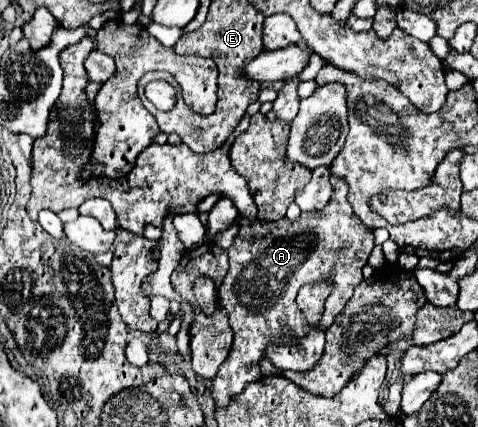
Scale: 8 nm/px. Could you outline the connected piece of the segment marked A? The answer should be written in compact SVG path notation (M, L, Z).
M332 177L334 195L322 211L300 213L296 221L248 221L240 219L240 233L228 249L230 269L218 287L218 301L230 317L234 343L228 359L220 365L212 381L212 399L216 407L230 405L232 397L242 393L244 385L260 379L258 361L268 343L280 341L280 333L288 333L282 325L290 325L294 335L304 335L306 325L296 305L296 293L306 283L330 281L331 293L325 302L322 329L330 327L334 317L352 297L354 287L362 283L362 267L374 247L372 231L362 225L348 203L348 185Z

